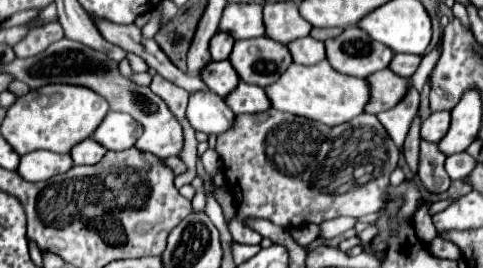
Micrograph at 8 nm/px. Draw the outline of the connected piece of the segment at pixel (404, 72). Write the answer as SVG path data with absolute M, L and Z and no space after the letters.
M393 55L391 63L389 63L389 69L395 73L395 75L401 75L401 77L411 77L419 65L421 57L417 55Z

